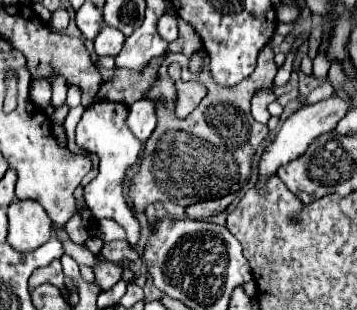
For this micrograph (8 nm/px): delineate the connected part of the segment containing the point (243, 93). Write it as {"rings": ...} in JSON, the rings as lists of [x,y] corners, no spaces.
{"rings":[[[266,45],[258,55],[258,63],[256,63],[254,73],[234,87],[220,87],[218,83],[214,83],[210,73],[206,73],[206,69],[202,73],[198,73],[196,81],[200,81],[208,89],[208,95],[200,101],[200,105],[186,119],[174,117],[172,103],[170,103],[168,95],[164,95],[162,101],[156,99],[154,103],[156,103],[158,125],[156,125],[154,133],[150,135],[150,141],[146,141],[146,145],[144,145],[144,157],[142,157],[142,163],[140,163],[136,177],[128,181],[128,199],[132,201],[134,211],[144,213],[146,207],[156,201],[176,203],[176,205],[186,207],[186,205],[198,203],[202,199],[218,199],[228,193],[238,193],[250,177],[250,163],[256,153],[256,147],[268,135],[266,125],[260,125],[252,119],[250,101],[258,89],[272,85],[276,71],[278,71],[278,67],[274,63],[274,51]]]}

